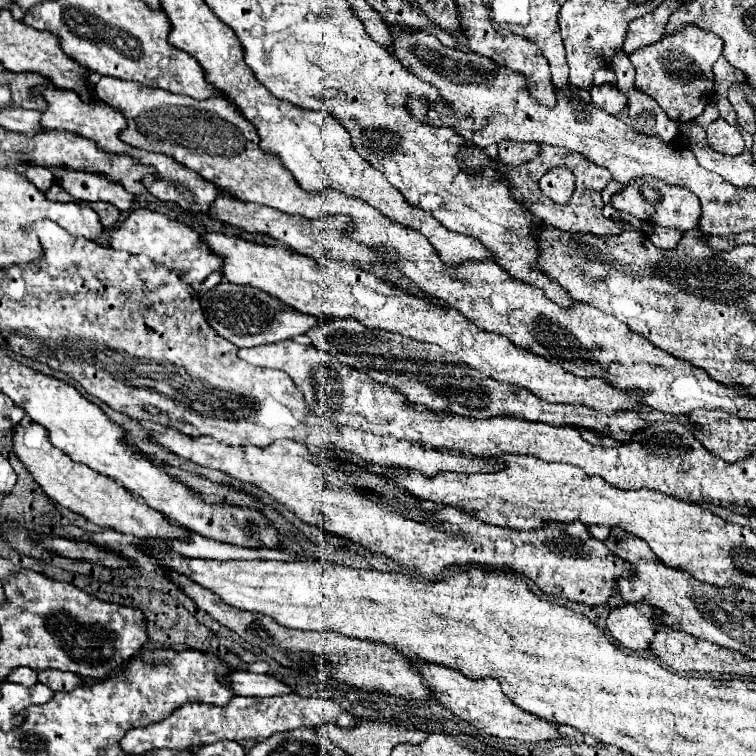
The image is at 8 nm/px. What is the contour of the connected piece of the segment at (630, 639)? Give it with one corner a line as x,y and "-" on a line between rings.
634,604
614,608
606,620
610,636
624,648
634,652
648,650
648,640
652,640
656,624
658,622
652,620
652,612
648,612
648,608
640,608

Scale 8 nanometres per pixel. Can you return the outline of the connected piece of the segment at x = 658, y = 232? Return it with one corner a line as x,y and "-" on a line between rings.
654,226
652,232
650,232
652,244
658,246
658,248
662,248
662,250
672,250
672,248
676,248
676,244
678,244
680,238
682,238
680,232
674,232
674,230
670,230
670,228
660,228
660,226

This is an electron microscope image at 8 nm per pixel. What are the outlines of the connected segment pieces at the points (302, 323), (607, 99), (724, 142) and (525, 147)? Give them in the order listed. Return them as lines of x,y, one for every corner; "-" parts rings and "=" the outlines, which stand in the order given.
220,282
204,296
200,296
200,304
208,324
212,324
212,328
222,338
236,344
238,348
252,348
260,344
288,340
298,334
306,334
308,328
314,328
318,324
316,316
304,316
302,312
292,312
292,308
284,308
284,304
272,300
272,296
264,296
264,292
260,292
258,288
236,286
228,282
=
602,84
602,86
594,86
590,90
592,94
592,104
612,116
618,116
624,106
626,106
626,96
618,92
618,88
614,84
=
722,118
714,120
714,122
706,128
706,134
708,134
708,144
710,144
710,148
716,150
716,152
720,152
720,154
738,156
738,154
742,154
742,150
744,150
744,140
742,140
740,130
728,126
726,120
722,120
=
502,140
498,144
498,160
506,166
520,166
524,162
530,162
540,152
540,144
528,144
528,142
512,142

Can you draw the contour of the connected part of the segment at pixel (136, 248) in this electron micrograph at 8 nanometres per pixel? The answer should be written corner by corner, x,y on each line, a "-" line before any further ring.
136,208
126,214
118,228
108,236
104,246
112,250
126,250
130,254
146,254
154,264
174,270
186,284
202,282
212,272
220,270
220,260
216,260
216,256
212,256
212,252
208,252
208,248
200,244
200,234
196,230
148,208

